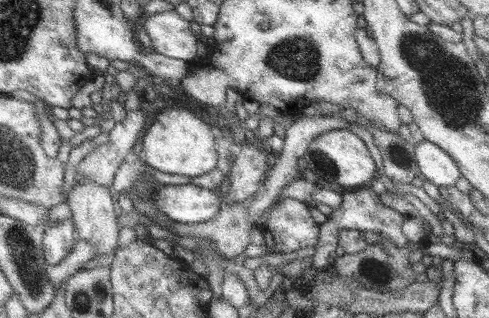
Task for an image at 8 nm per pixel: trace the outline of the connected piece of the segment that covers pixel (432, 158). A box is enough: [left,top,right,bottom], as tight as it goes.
[414,139,461,188]

